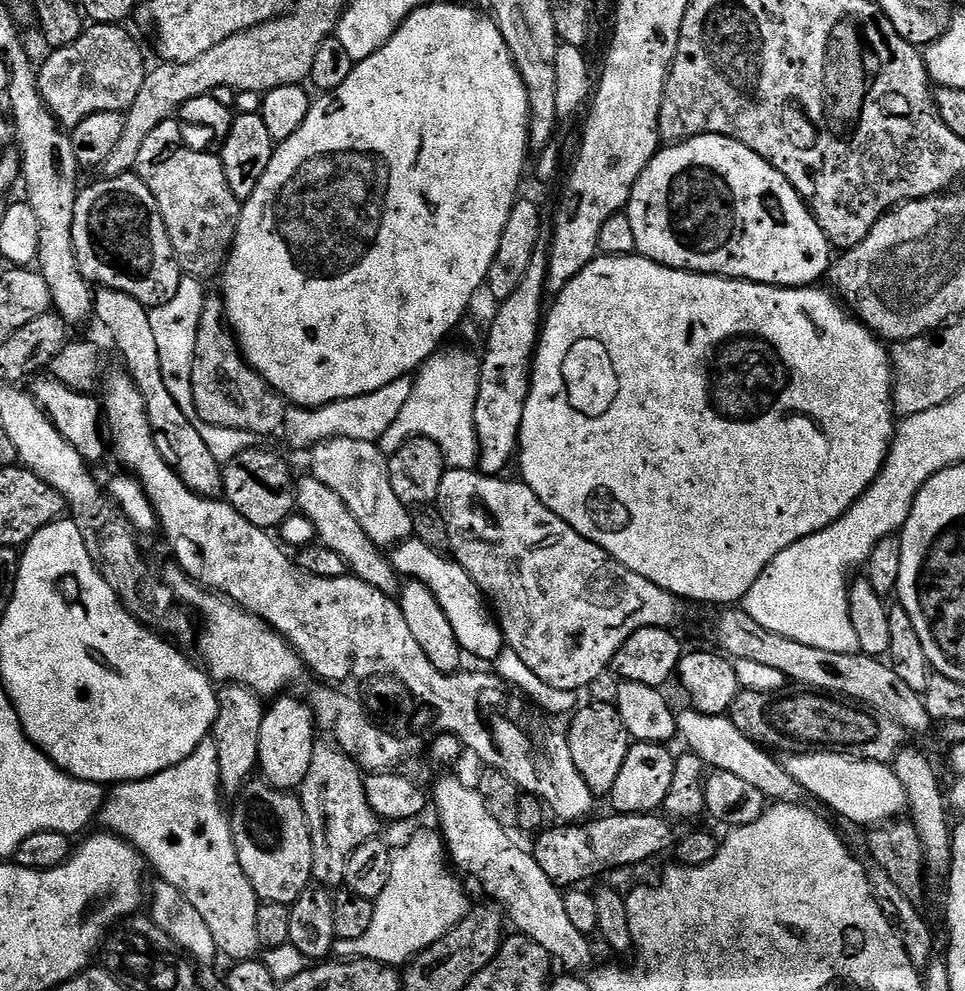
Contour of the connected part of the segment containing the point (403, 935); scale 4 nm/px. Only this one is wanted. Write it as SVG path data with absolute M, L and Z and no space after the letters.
M428 828L416 832L400 849L392 852L392 865L390 866L390 878L386 882L386 890L374 901L374 922L370 922L370 930L362 934L357 940L337 940L335 943L335 955L340 958L359 958L362 960L377 960L379 964L389 966L403 966L417 956L422 950L426 950L438 938L442 938L456 924L463 920L470 911L468 896L464 888L448 873L446 862L446 845L439 833Z

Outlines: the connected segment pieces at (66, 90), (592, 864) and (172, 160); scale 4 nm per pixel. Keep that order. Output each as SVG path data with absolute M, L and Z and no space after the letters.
M93 23L68 47L53 49L37 76L39 90L62 128L71 130L94 113L125 113L138 98L148 73L135 38L120 24Z
M616 812L611 815L601 820L593 819L587 826L576 822L556 826L560 828L548 826L535 837L534 855L538 866L542 866L546 878L550 878L557 888L567 890L583 885L583 880L599 872L608 872L611 868L632 868L663 852L671 853L686 831L683 823L656 812Z
M173 118L162 122L142 142L142 151L138 154L135 175L154 194L154 202L158 202L158 210L162 214L162 222L166 222L166 234L170 234L170 246L174 246L176 261L181 273L192 276L201 282L209 282L221 275L224 265L228 263L228 253L232 251L232 243L238 230L242 202L234 198L234 190L230 190L230 182L226 182L226 170L222 170L219 155L199 152L184 141L185 129L179 119Z

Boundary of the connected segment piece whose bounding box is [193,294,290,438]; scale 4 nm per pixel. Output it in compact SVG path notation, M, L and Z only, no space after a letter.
M220 294L205 295L205 304L202 306L194 351L193 396L198 418L202 422L230 430L249 431L261 438L272 436L275 432L277 435L283 429L290 407L288 401L244 361L236 337L228 326L224 298Z

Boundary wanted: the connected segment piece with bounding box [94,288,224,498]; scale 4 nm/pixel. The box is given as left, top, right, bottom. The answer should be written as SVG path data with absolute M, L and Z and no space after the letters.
M100 288L94 296L94 316L97 321L100 319L101 326L108 331L113 346L124 359L123 367L146 402L146 412L150 418L152 437L158 446L158 454L166 458L168 465L190 486L190 490L194 490L199 496L219 497L224 491L224 469L214 455L210 454L210 448L206 446L206 441L199 434L196 425L182 414L181 407L174 402L173 395L165 385L157 340L154 339L153 327L150 326L149 308L138 302L138 298L122 294L122 290Z

